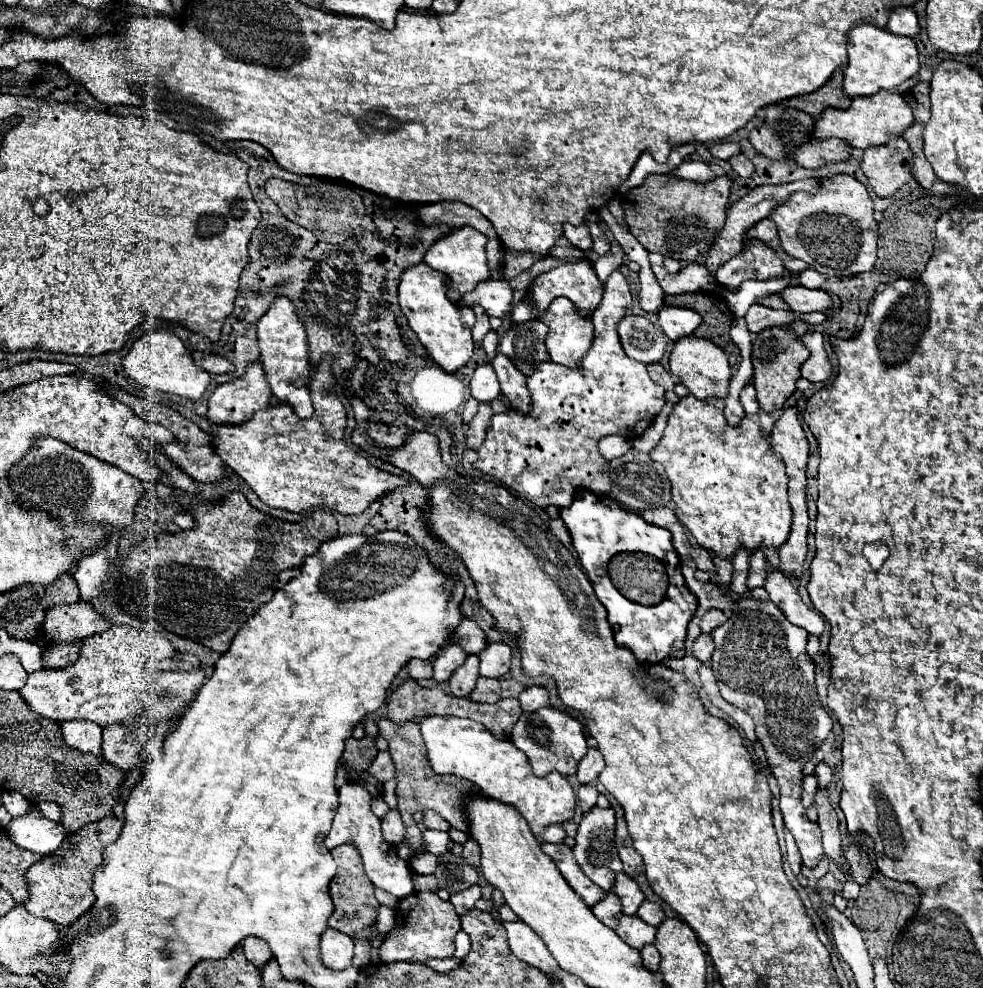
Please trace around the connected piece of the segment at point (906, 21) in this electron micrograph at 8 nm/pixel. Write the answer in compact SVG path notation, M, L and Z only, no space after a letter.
M898 7L890 13L890 21L886 25L892 33L902 33L916 37L920 33L920 23L912 7Z

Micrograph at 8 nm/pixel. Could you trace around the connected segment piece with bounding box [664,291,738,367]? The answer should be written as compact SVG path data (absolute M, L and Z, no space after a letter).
M706 291L706 293L690 293L690 295L676 295L676 297L666 297L664 303L668 305L680 305L680 307L694 307L702 315L700 327L694 331L696 337L710 339L716 343L720 349L724 349L730 357L730 365L734 367L738 363L738 349L732 343L728 331L734 323L734 315L728 313L728 305L720 293Z

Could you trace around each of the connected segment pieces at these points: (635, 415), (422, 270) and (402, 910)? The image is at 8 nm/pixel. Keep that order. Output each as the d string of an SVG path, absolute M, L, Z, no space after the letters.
M614 269L604 283L604 295L596 311L592 313L594 323L594 343L586 357L580 363L580 369L560 367L552 361L538 363L536 371L528 377L530 395L532 395L532 413L530 417L520 415L514 409L506 413L492 415L490 427L486 431L484 443L478 449L478 461L474 467L484 475L490 475L504 483L508 489L516 491L524 499L532 501L538 507L566 507L574 499L576 491L588 491L594 495L610 493L610 469L608 461L598 453L598 441L606 435L622 435L624 439L638 439L656 419L664 407L664 389L650 381L646 365L626 357L620 339L618 323L630 311L632 293L628 281L620 269Z
M420 263L416 267L410 267L410 271L406 271L406 275L400 277L398 301L400 301L402 313L408 319L410 329L416 333L416 337L432 355L432 359L444 371L456 373L460 367L464 367L470 361L474 353L472 329L476 323L476 317L472 309L460 309L456 303L452 303L446 297L448 285L450 285L450 279L444 273L438 273L430 269L426 263Z
M414 891L410 897L400 901L394 913L396 925L380 945L378 963L426 963L428 959L444 959L454 955L454 935L460 931L460 917L450 901L442 901L436 893Z

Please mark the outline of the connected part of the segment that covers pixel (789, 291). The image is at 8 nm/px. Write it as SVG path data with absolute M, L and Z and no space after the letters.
M792 285L782 291L782 299L788 303L788 307L792 311L798 311L798 313L832 311L832 297L830 297L830 293L826 293L822 289L808 289L802 285Z

